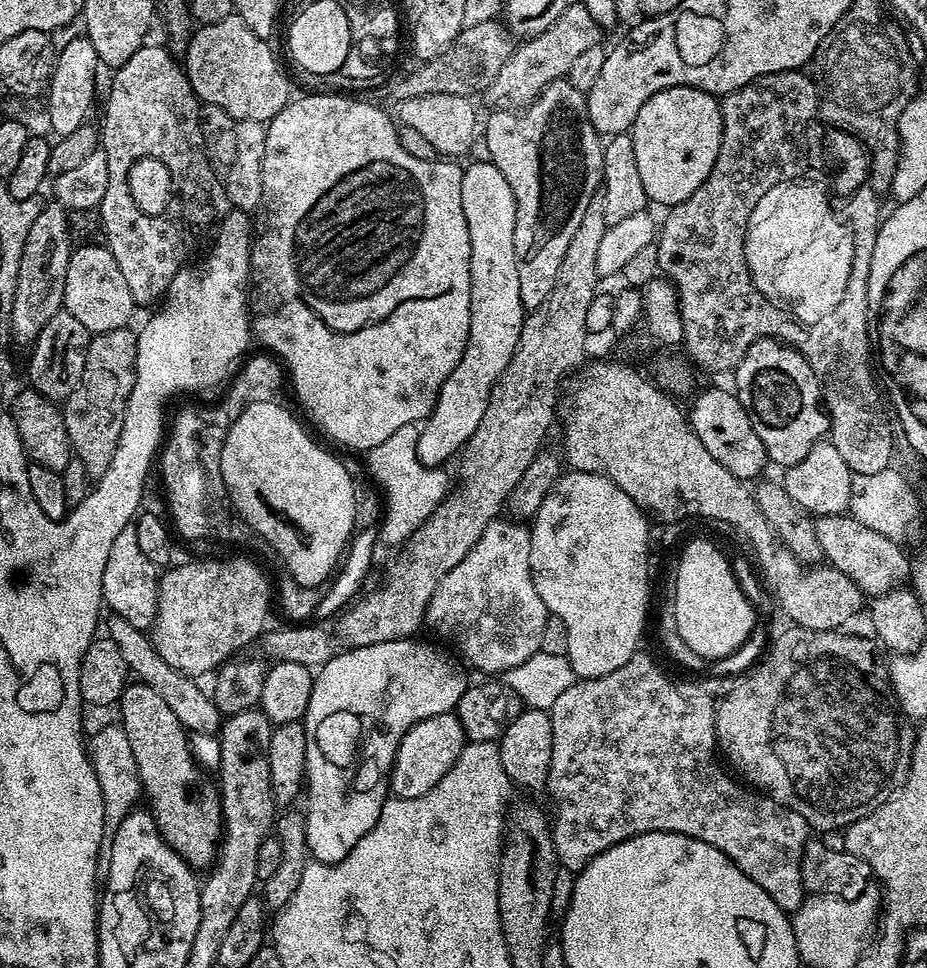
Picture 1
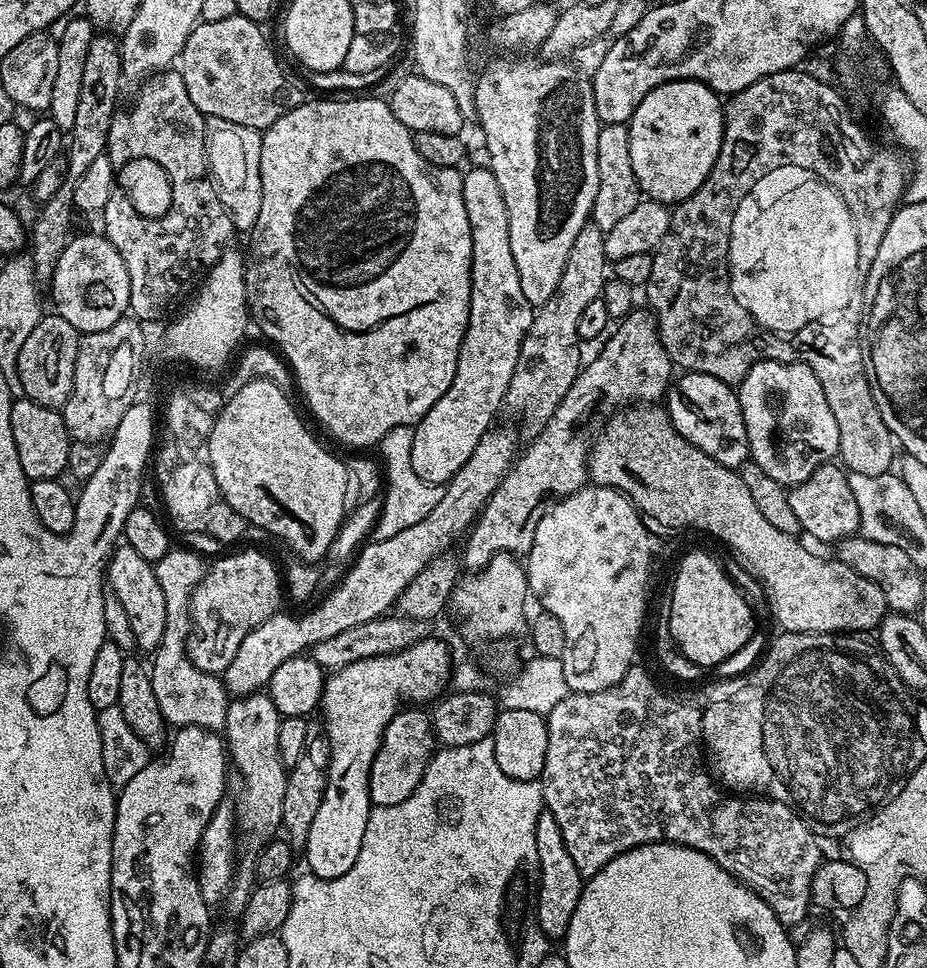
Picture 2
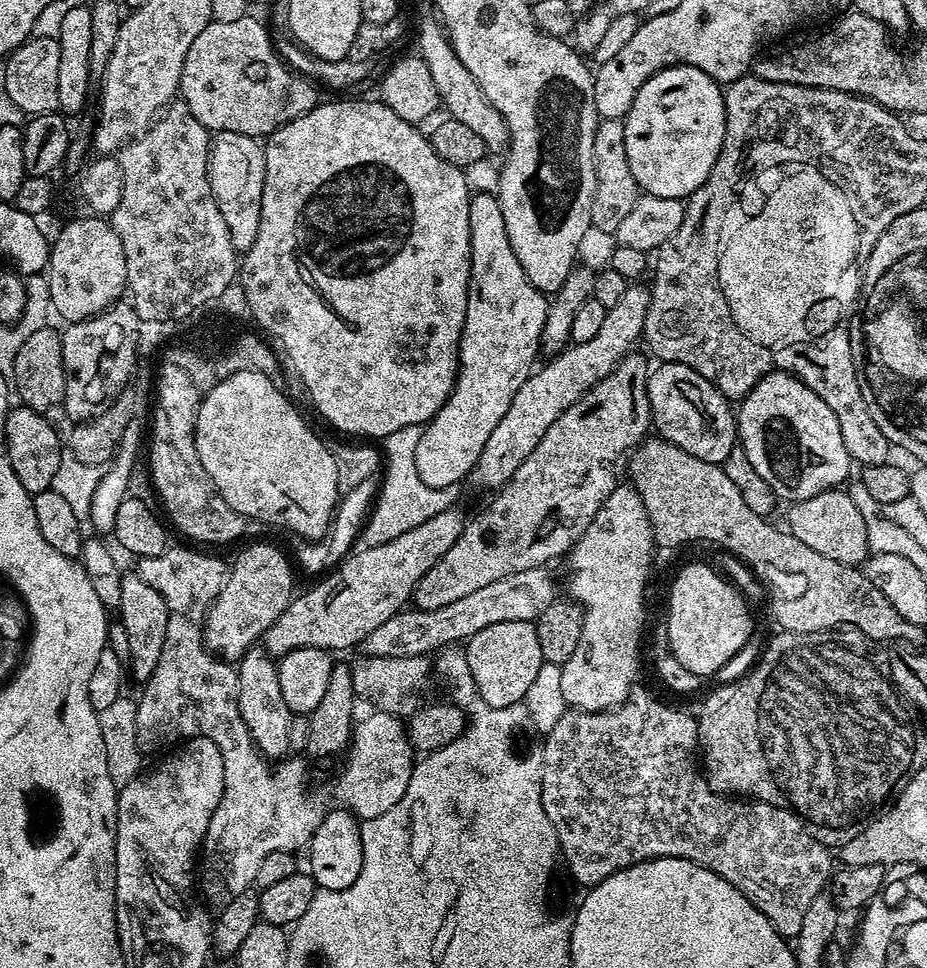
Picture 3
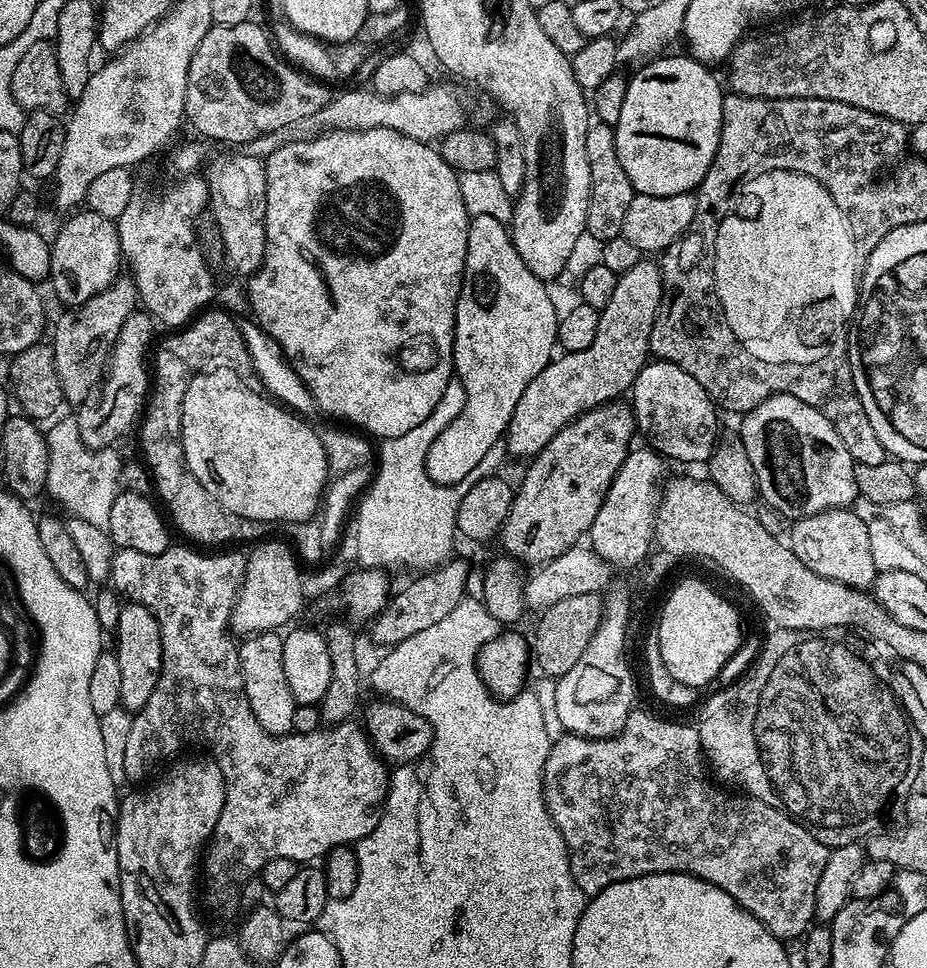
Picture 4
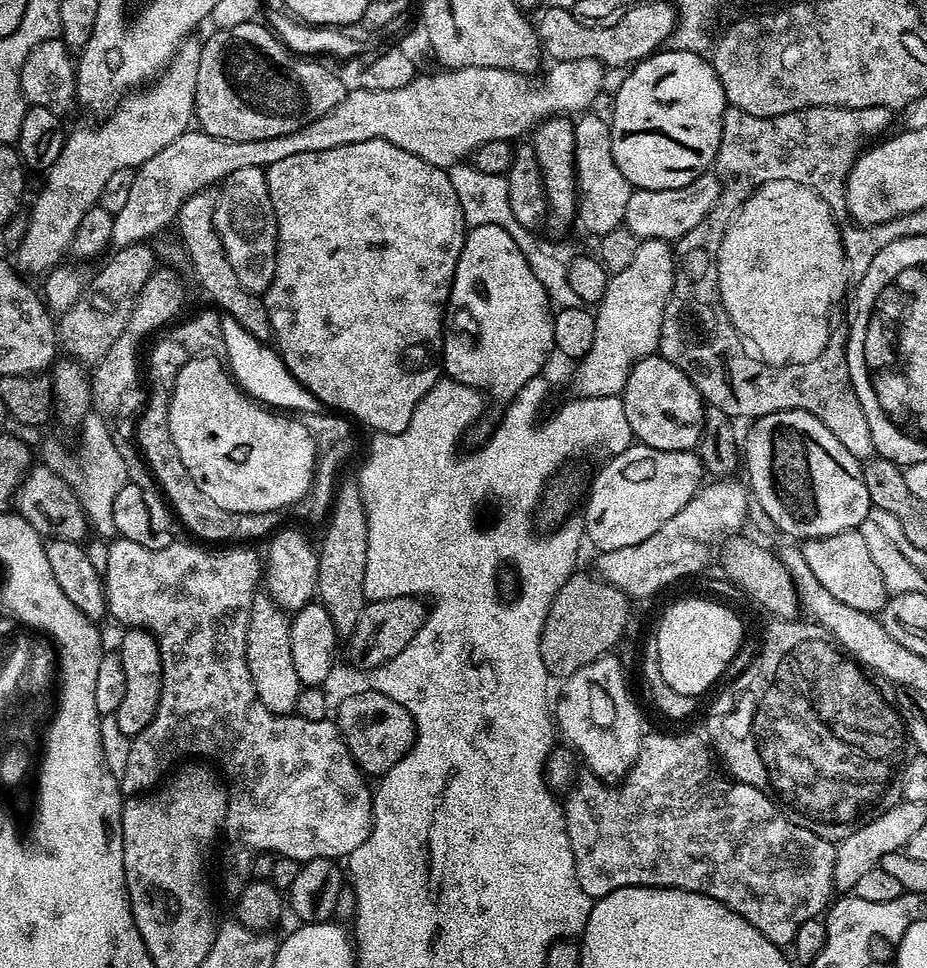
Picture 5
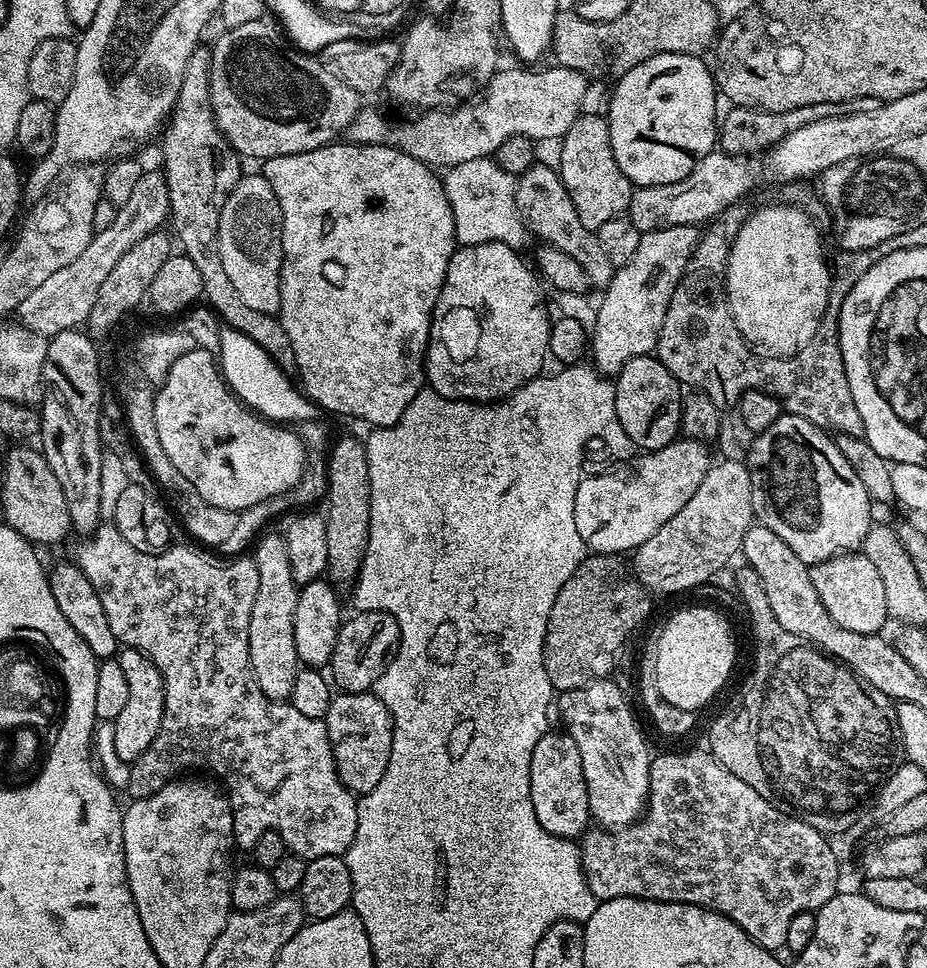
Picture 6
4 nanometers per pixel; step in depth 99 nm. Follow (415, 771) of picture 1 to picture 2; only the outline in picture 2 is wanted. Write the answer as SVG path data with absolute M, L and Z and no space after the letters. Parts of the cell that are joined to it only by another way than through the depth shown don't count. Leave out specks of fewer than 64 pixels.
M420 706L405 707L393 718L390 726L386 726L374 766L370 770L370 798L375 807L398 806L398 802L406 802L406 798L410 798L410 794L414 794L422 782L424 771L438 748L431 715L423 710Z

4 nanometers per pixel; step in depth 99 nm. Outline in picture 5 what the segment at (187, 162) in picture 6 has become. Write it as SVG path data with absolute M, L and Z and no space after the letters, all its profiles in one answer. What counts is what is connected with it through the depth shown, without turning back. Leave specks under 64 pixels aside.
M205 190L194 193L186 202L182 202L180 212L175 218L174 228L180 231L180 240L184 243L184 252L192 263L192 272L200 283L200 288L213 300L215 307L221 313L234 318L254 338L265 342L273 339L270 318L266 314L263 299L257 293L246 290L242 282L230 267L230 258L226 258L226 250L222 246L222 238L218 238L218 230L214 222L216 202L218 196L215 191Z

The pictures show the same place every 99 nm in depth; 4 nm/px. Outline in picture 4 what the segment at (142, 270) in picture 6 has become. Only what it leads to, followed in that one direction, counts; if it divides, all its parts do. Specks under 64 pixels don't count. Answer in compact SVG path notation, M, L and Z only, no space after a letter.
M121 275L106 290L87 300L85 304L78 304L64 310L56 320L56 329L53 332L51 329L53 364L57 367L58 381L61 382L61 390L64 392L63 399L68 404L72 403L72 406L83 404L99 389L118 334L128 315L137 307L136 283L131 275L124 275Z

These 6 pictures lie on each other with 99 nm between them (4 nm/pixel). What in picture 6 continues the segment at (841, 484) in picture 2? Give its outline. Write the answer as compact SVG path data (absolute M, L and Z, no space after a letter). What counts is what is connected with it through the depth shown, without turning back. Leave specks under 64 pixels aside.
M853 550L839 556L831 556L829 560L823 560L811 565L808 569L810 582L814 582L814 590L818 590L818 598L822 598L822 606L834 618L838 626L846 630L854 630L854 634L866 634L871 636L881 631L884 623L889 623L890 617L886 610L886 586L882 586L882 577L878 575L878 569L870 558L864 556L863 551Z

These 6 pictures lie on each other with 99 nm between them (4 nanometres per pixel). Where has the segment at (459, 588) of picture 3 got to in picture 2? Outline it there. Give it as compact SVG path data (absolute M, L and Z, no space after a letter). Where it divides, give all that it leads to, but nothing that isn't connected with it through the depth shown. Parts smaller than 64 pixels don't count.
M641 306L637 307L635 310L628 313L627 316L624 317L623 320L619 321L611 329L610 335L603 341L604 349L601 350L600 353L597 354L596 357L593 358L592 361L585 363L583 367L581 367L580 373L574 378L574 382L570 386L570 390L566 390L566 394L562 398L562 402L558 402L558 410L554 410L554 414L551 418L546 422L546 426L538 433L536 436L531 437L530 443L532 445L529 446L528 449L523 449L522 454L517 455L512 468L509 470L508 475L502 478L502 482L498 486L498 490L494 490L494 494L490 499L484 504L484 508L480 511L480 515L476 517L470 531L467 533L466 539L463 541L464 544L464 560L462 556L462 564L465 569L468 570L479 570L481 568L486 567L490 562L490 558L494 558L500 552L510 552L513 554L527 554L530 550L530 546L534 542L534 530L536 529L536 522L538 517L547 509L549 506L556 503L557 500L564 500L570 494L574 494L579 490L579 488L585 487L589 483L590 477L588 475L588 454L589 449L584 448L584 440L580 436L572 436L572 431L575 430L579 424L584 424L588 419L591 418L595 412L608 412L611 413L613 410L624 410L629 406L648 406L653 402L659 401L656 400L665 395L666 389L669 387L670 381L674 376L674 365L672 360L666 354L666 350L662 346L662 342L660 341L660 327L656 325L656 315L653 314L647 307Z

